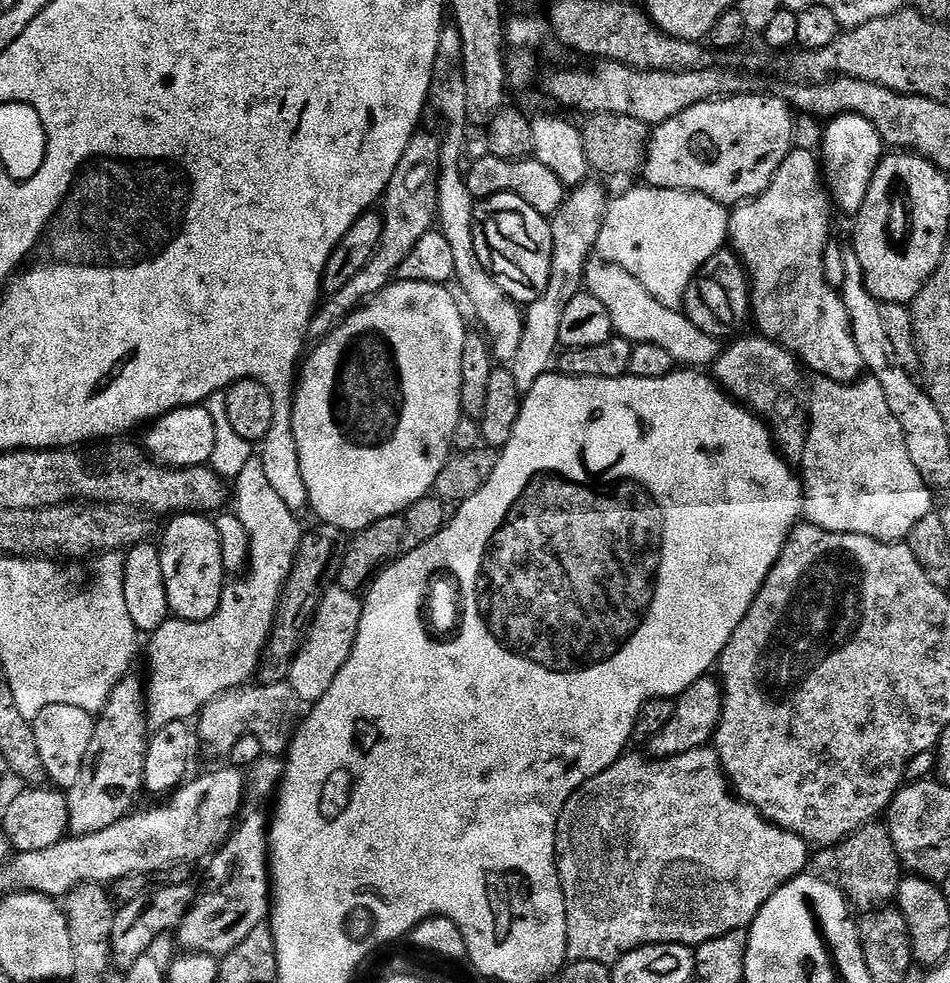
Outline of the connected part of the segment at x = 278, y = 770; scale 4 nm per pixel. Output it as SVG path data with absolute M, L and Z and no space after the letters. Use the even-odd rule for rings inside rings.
M260 756L247 769L246 803L242 815L228 839L207 861L204 881L195 893L188 912L174 936L180 939L185 953L201 952L217 958L230 954L254 930L265 923L270 912L270 816L260 807L273 799L283 781L285 761L278 756ZM272 796L272 797L271 797Z

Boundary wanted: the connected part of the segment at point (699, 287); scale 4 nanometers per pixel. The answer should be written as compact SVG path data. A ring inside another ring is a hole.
M721 250L701 266L696 272L696 277L690 282L690 286L684 292L684 302L682 305L684 315L702 330L702 334L710 334L717 338L732 338L737 335L736 332L744 323L750 320L750 281L748 272L744 268L744 261L731 250Z

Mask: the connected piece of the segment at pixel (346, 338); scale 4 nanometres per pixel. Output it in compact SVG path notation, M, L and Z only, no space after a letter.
M400 280L393 282L372 297L367 304L351 312L328 336L315 345L316 349L307 353L298 372L298 383L294 389L290 423L297 442L298 462L302 482L308 491L309 509L316 511L316 520L340 528L346 534L355 534L366 526L387 516L400 516L408 511L414 502L429 495L435 489L438 474L453 455L452 439L454 429L461 418L460 395L462 394L462 346L466 342L469 329L464 328L464 316L456 305L454 297L443 284L429 284L426 280Z

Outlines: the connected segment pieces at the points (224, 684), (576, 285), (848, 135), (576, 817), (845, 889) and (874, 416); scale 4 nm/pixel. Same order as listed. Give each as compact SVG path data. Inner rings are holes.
M254 456L250 462L246 462L246 466L242 469L242 474L236 476L234 487L236 487L236 507L234 507L234 513L241 520L242 526L245 527L246 534L249 536L249 554L246 571L239 578L233 579L225 587L218 610L210 618L199 620L193 624L188 620L168 618L156 632L151 633L149 640L152 641L148 644L148 680L146 676L146 719L153 729L165 728L170 722L178 722L185 718L199 717L200 711L214 698L218 698L223 692L229 692L231 688L239 688L247 685L249 683L248 678L260 664L260 655L265 655L268 647L268 638L272 634L272 623L276 621L276 607L280 601L280 595L284 589L286 578L290 574L290 570L294 564L296 551L300 545L302 527L300 528L299 522L296 521L298 520L297 513L288 509L285 502L282 502L282 499L278 498L276 491L270 486L269 479L266 478L265 471L263 470L261 457Z
M585 182L567 193L563 206L551 217L552 261L550 262L550 282L542 290L542 298L527 305L524 312L524 330L518 354L510 361L510 371L521 394L526 394L538 382L538 378L549 375L551 366L561 347L559 327L566 306L584 288L584 270L593 257L598 234L602 234L602 222L608 213L610 196L604 193L600 184Z
M840 115L825 125L821 137L820 161L831 203L850 216L859 215L874 170L884 156L884 143L872 123L861 115Z
M711 747L686 750L686 754L678 754L665 760L641 756L621 756L606 770L602 770L602 774L590 778L581 788L574 790L566 806L562 806L562 814L556 827L556 869L560 875L568 915L569 961L593 960L599 964L611 965L627 952L632 952L635 948L645 948L648 944L695 946L705 944L707 940L713 940L727 932L747 929L752 919L762 910L762 906L766 906L768 899L784 884L807 869L804 867L808 864L810 845L801 836L787 832L785 828L777 828L757 808L752 808L737 798L728 783L728 777L724 775L720 760Z
M873 822L862 826L854 834L850 834L841 844L835 845L836 872L840 875L838 887L844 893L849 905L857 913L878 912L882 908L889 907L896 900L902 879L902 865L898 854L894 850L894 842L888 833L888 825L884 822Z
M824 376L813 380L808 394L808 437L804 446L804 454L798 461L799 467L804 467L804 476L802 472L803 519L827 532L862 534L866 538L874 538L887 544L907 541L910 530L914 530L914 526L918 526L918 522L922 522L922 518L926 518L926 514L934 511L934 505L932 505L934 492L928 487L922 474L918 474L914 462L910 462L910 454L906 450L902 426L898 426L898 418L894 418L890 405L886 402L886 394L882 391L882 386L878 386L878 382L871 378L861 378L853 384L839 384Z

